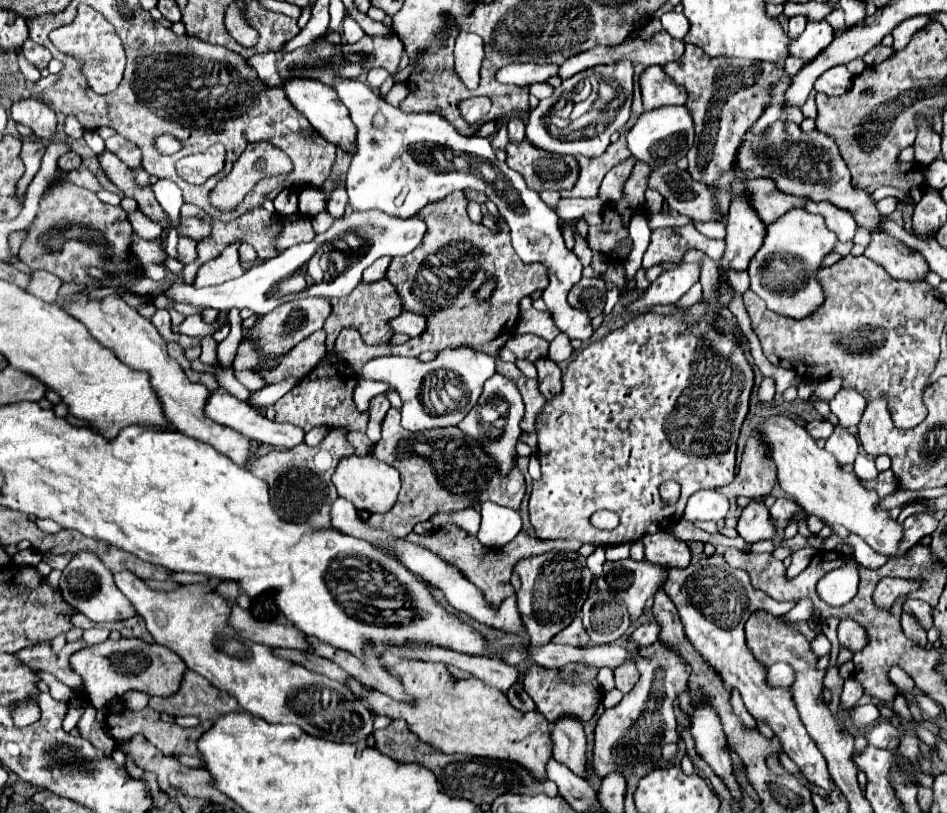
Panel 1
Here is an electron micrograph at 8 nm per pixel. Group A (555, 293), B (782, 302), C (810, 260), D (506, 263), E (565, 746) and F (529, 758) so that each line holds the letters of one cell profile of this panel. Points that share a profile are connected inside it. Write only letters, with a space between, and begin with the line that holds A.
A
B C
D
E
F

